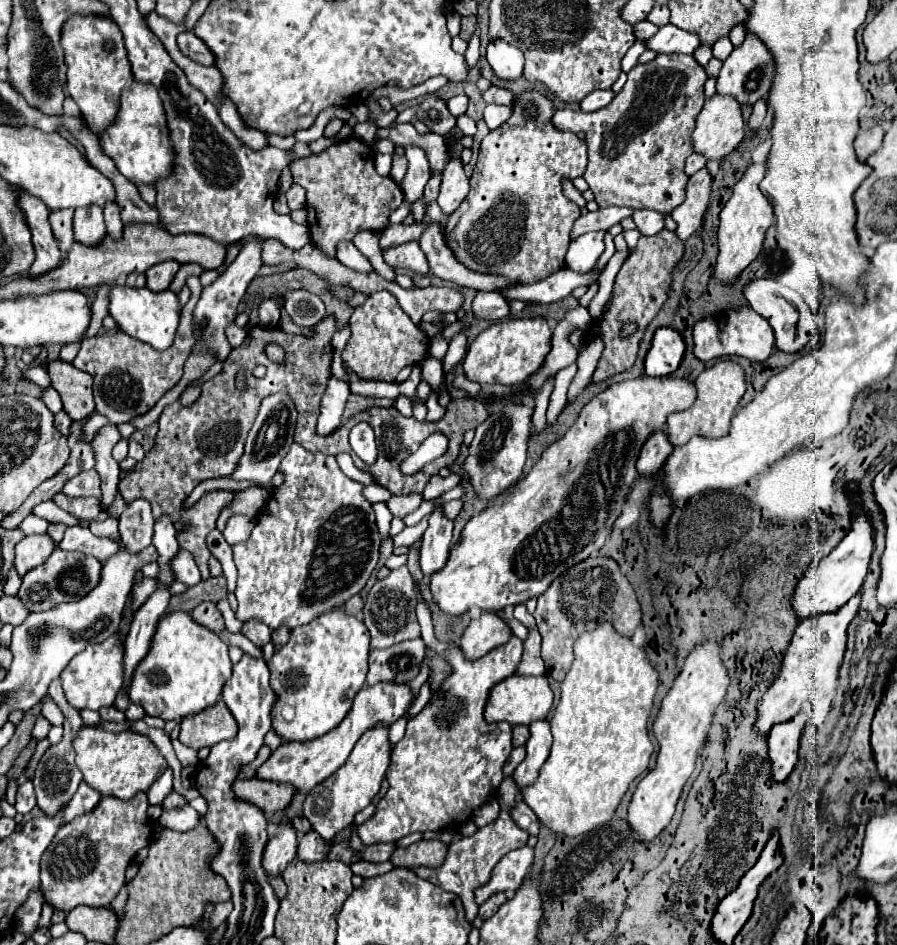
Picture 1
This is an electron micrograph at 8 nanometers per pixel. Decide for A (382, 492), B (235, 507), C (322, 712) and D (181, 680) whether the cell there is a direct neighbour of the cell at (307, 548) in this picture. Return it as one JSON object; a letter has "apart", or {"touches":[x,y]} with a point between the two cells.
{"A":{"touches":[365,496]},"B":{"touches":[264,507]},"C":{"touches":[318,617]},"D":"apart"}

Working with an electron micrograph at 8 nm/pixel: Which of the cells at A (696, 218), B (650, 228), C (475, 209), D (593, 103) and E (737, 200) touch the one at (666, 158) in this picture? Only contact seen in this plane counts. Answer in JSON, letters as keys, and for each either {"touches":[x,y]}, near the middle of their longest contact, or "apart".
{"A":{"touches":[684,197]},"B":{"touches":[651,209]},"C":{"touches":[558,129]},"D":{"touches":[598,110]},"E":"apart"}

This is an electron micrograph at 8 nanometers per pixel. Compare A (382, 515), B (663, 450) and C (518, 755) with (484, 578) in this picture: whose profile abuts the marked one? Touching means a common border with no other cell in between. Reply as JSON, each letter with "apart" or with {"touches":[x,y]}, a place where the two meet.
{"A":"apart","B":{"touches":[642,447]},"C":"apart"}

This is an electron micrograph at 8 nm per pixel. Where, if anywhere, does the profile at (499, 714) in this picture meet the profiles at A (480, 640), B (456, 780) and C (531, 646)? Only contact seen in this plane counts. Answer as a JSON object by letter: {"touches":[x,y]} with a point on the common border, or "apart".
{"A":"apart","B":{"touches":[488,700]},"C":{"touches":[530,675]}}

